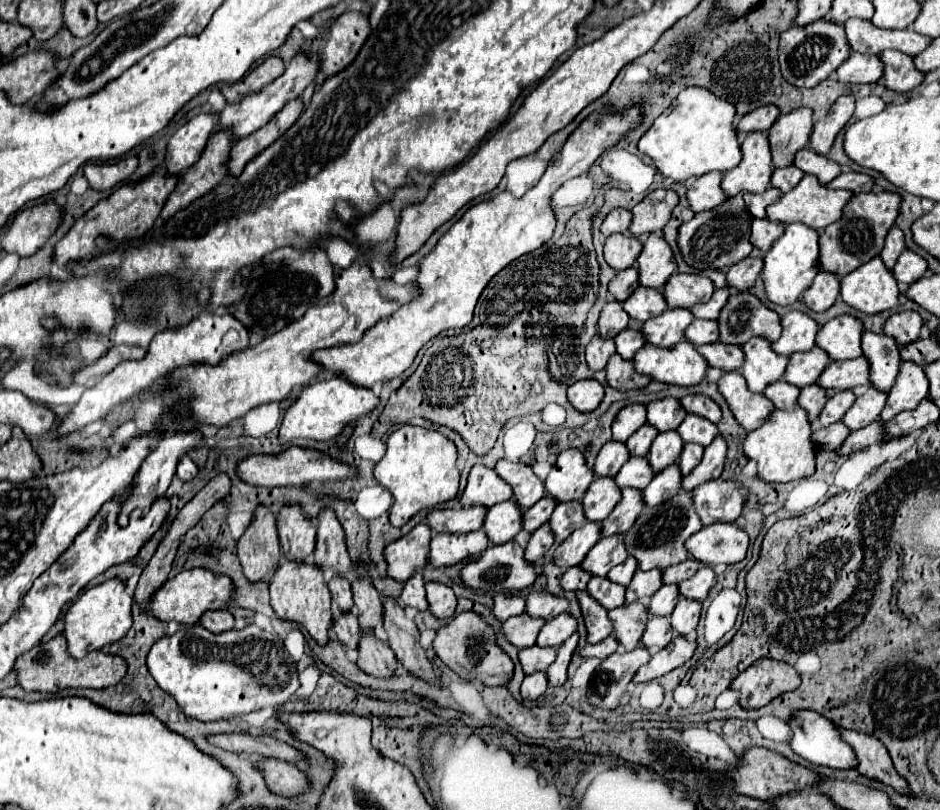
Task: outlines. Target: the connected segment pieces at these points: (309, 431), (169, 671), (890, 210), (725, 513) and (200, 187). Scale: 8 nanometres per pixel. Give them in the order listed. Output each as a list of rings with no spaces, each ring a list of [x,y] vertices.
[[[331,375],[329,379],[319,379],[313,387],[307,387],[301,399],[285,411],[285,417],[279,429],[279,445],[289,445],[293,439],[329,441],[337,437],[351,421],[371,413],[377,407],[377,403],[379,403],[379,397],[375,397],[371,389],[355,387],[339,375]]]
[[[201,625],[193,627],[181,627],[171,637],[161,637],[147,655],[147,669],[157,681],[157,685],[169,693],[181,711],[187,717],[199,719],[199,721],[219,721],[219,719],[231,719],[241,717],[251,711],[263,709],[263,707],[279,707],[285,703],[297,689],[297,665],[287,653],[283,639],[279,639],[271,631],[263,631],[257,625],[249,625],[243,631],[225,631],[225,633],[211,633]]]
[[[861,193],[853,195],[843,207],[841,219],[831,223],[819,233],[819,269],[835,273],[839,277],[855,271],[859,265],[877,257],[883,249],[887,231],[893,227],[899,213],[901,199],[897,193]]]
[[[707,481],[693,491],[693,505],[705,525],[733,523],[745,503],[745,489],[735,481]]]
[[[219,131],[213,133],[193,167],[183,171],[179,175],[175,191],[167,197],[165,207],[161,209],[159,219],[171,219],[177,211],[183,211],[193,203],[193,199],[201,199],[201,195],[207,195],[221,179],[227,175],[227,159],[229,159],[229,149],[231,149],[231,133],[229,131]]]

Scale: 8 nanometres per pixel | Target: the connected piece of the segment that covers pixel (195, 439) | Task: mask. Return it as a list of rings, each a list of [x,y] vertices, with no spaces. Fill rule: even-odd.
[[[179,431],[175,435],[167,435],[157,443],[157,449],[153,449],[149,453],[149,457],[145,457],[145,461],[141,463],[137,475],[133,477],[133,481],[129,483],[129,499],[125,499],[125,503],[121,503],[121,515],[117,515],[117,523],[121,523],[121,527],[125,527],[125,523],[129,523],[129,517],[135,509],[141,511],[141,515],[145,515],[145,511],[149,511],[149,507],[153,505],[153,499],[163,497],[173,475],[177,469],[177,461],[183,453],[189,451],[189,447],[199,445],[203,441],[203,435],[197,431]]]

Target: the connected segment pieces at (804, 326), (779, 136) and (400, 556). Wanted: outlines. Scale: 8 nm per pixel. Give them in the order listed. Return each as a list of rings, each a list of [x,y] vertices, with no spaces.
[[[799,311],[787,313],[781,319],[781,327],[783,327],[781,337],[771,343],[777,355],[793,355],[797,351],[803,353],[815,345],[815,335],[819,331],[819,325],[805,313]]]
[[[803,107],[787,115],[781,115],[769,129],[769,147],[775,167],[789,167],[793,155],[799,149],[805,149],[813,129],[813,111]]]
[[[425,523],[417,525],[401,539],[389,543],[383,549],[383,557],[387,563],[387,577],[395,581],[405,581],[409,579],[409,575],[415,573],[415,569],[425,567],[429,555],[429,543],[431,543],[431,529]]]

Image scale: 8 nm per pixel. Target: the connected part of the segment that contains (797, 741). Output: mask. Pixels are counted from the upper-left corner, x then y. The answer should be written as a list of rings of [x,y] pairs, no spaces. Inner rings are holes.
[[[799,711],[789,721],[793,729],[791,749],[803,759],[831,767],[831,769],[857,769],[857,755],[841,739],[831,721],[815,711]]]

